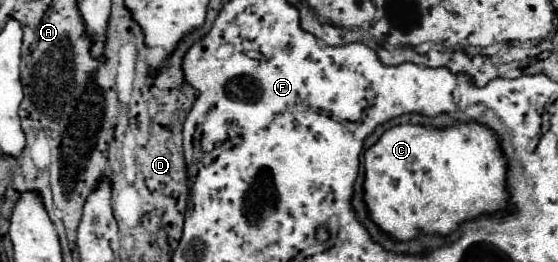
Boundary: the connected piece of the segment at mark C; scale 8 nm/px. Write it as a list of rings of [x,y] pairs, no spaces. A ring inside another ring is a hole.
[[[460,121],[458,125],[442,131],[420,125],[392,127],[380,137],[376,145],[366,151],[364,167],[364,199],[368,203],[370,215],[386,233],[398,241],[414,239],[420,231],[446,235],[466,219],[478,217],[482,213],[494,213],[498,209],[508,209],[506,159],[496,133],[486,125]]]

